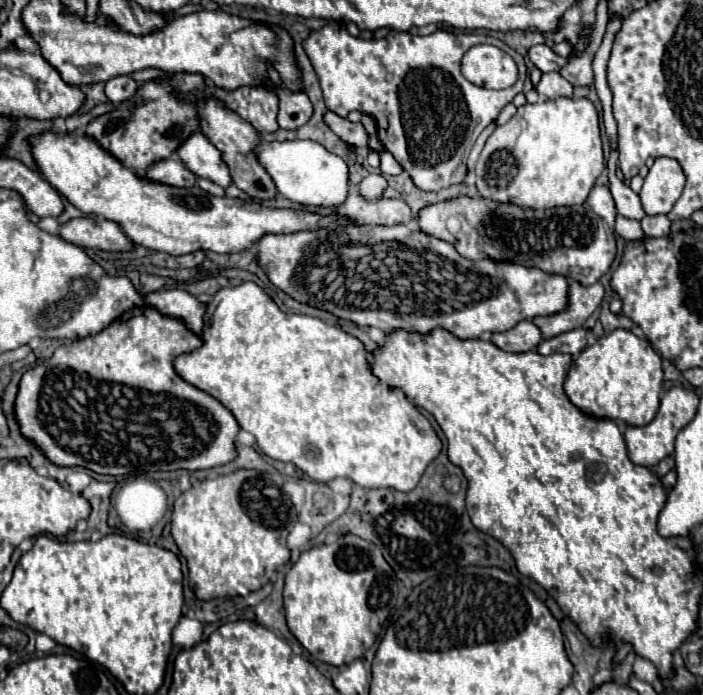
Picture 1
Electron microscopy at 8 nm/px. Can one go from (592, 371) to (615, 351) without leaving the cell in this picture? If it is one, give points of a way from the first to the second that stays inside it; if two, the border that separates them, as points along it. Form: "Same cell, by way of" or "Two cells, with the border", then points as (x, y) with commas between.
Same cell, by way of (603, 361)

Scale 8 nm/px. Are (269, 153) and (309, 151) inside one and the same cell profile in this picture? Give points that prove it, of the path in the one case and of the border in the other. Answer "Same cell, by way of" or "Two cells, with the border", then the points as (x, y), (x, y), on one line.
Same cell, by way of (289, 158)

